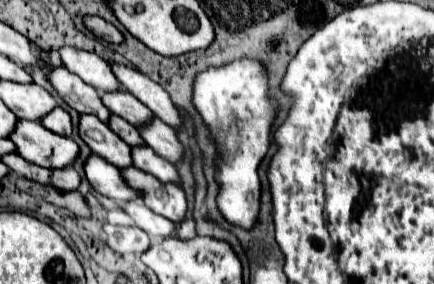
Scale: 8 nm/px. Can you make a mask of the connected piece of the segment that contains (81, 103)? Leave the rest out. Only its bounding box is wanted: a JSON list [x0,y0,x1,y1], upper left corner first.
[50,67,112,123]

